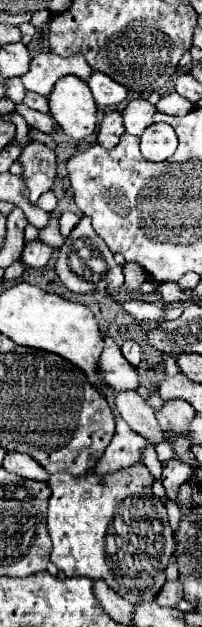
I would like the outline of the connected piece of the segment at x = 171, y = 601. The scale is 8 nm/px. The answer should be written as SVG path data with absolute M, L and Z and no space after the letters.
M167 580L165 586L163 586L163 590L159 590L159 594L155 596L155 602L159 606L173 608L181 598L183 598L183 584L179 580L175 580L175 582Z

